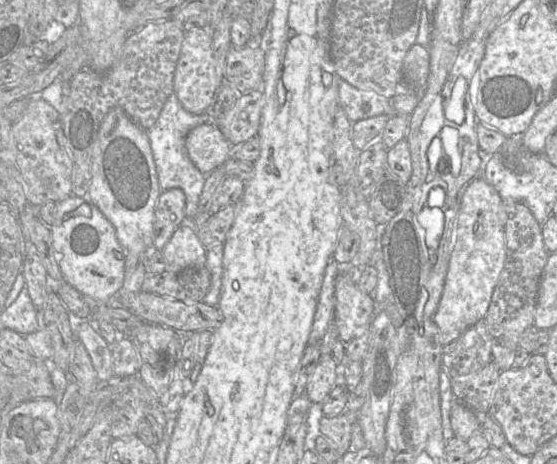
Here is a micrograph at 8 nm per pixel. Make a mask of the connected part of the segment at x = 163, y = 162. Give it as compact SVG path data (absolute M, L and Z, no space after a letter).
M173 92L165 102L156 122L147 131L159 186L162 191L179 188L184 192L186 218L193 218L197 212L206 175L200 172L189 159L184 145L185 136L191 129L206 122L212 122L206 112L193 114L186 111Z

